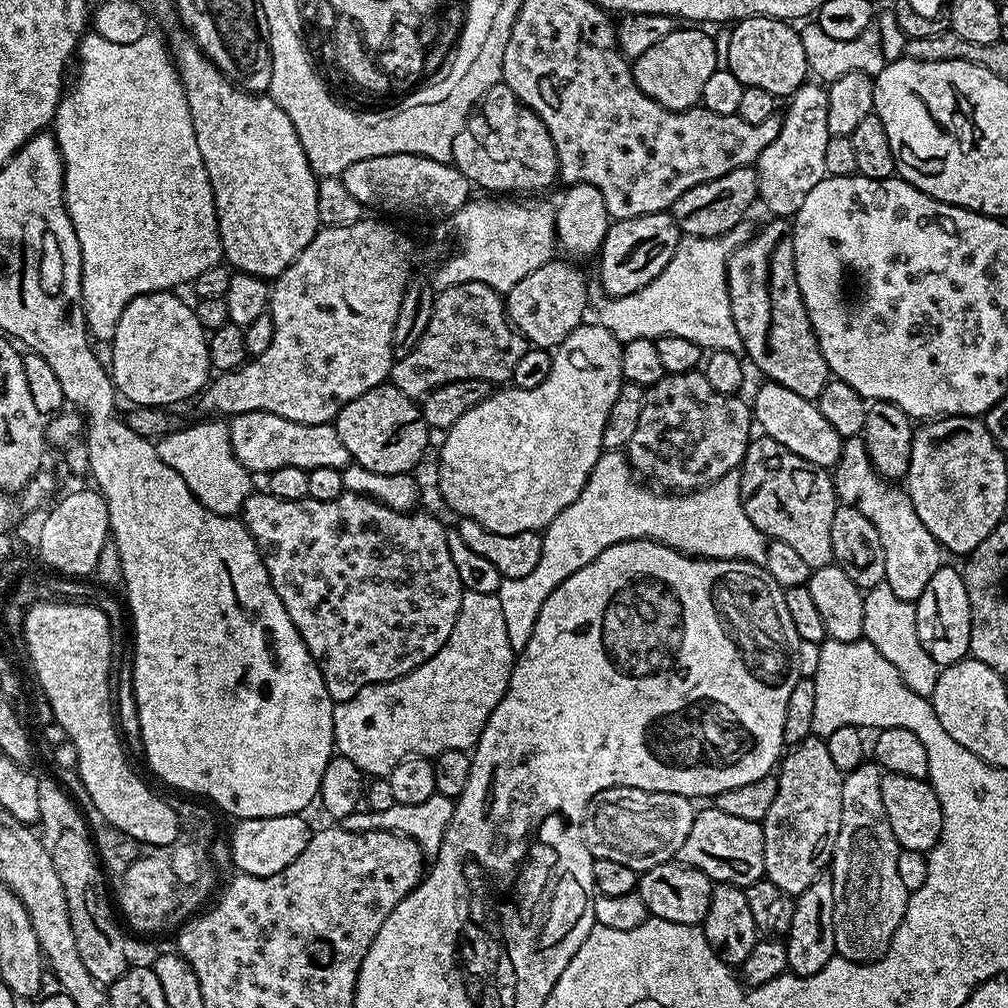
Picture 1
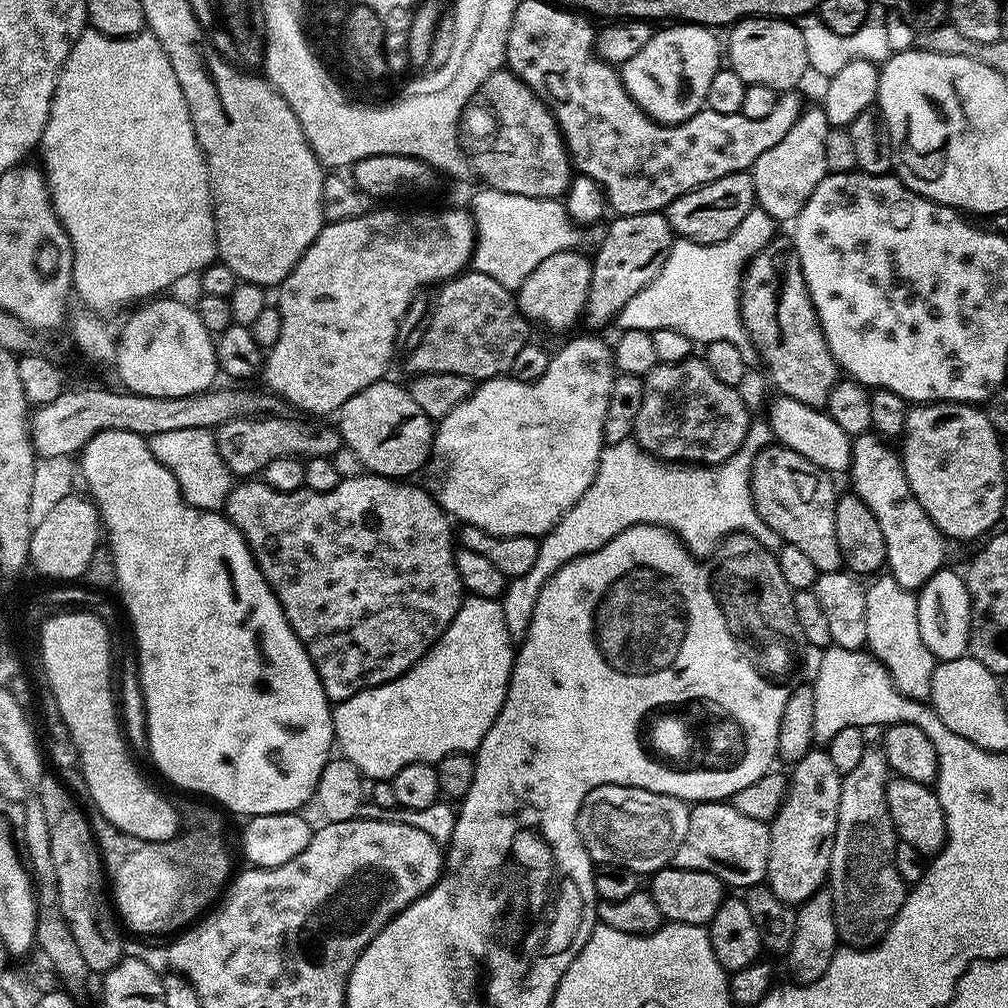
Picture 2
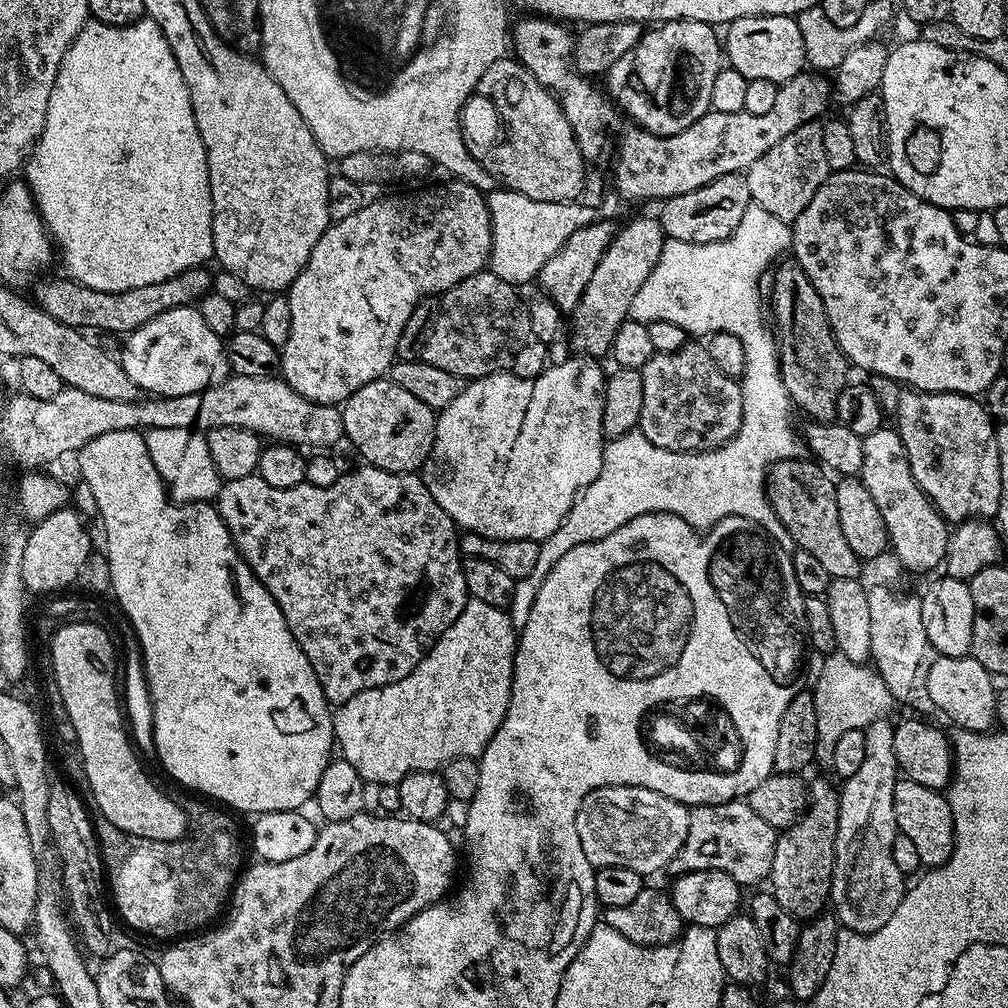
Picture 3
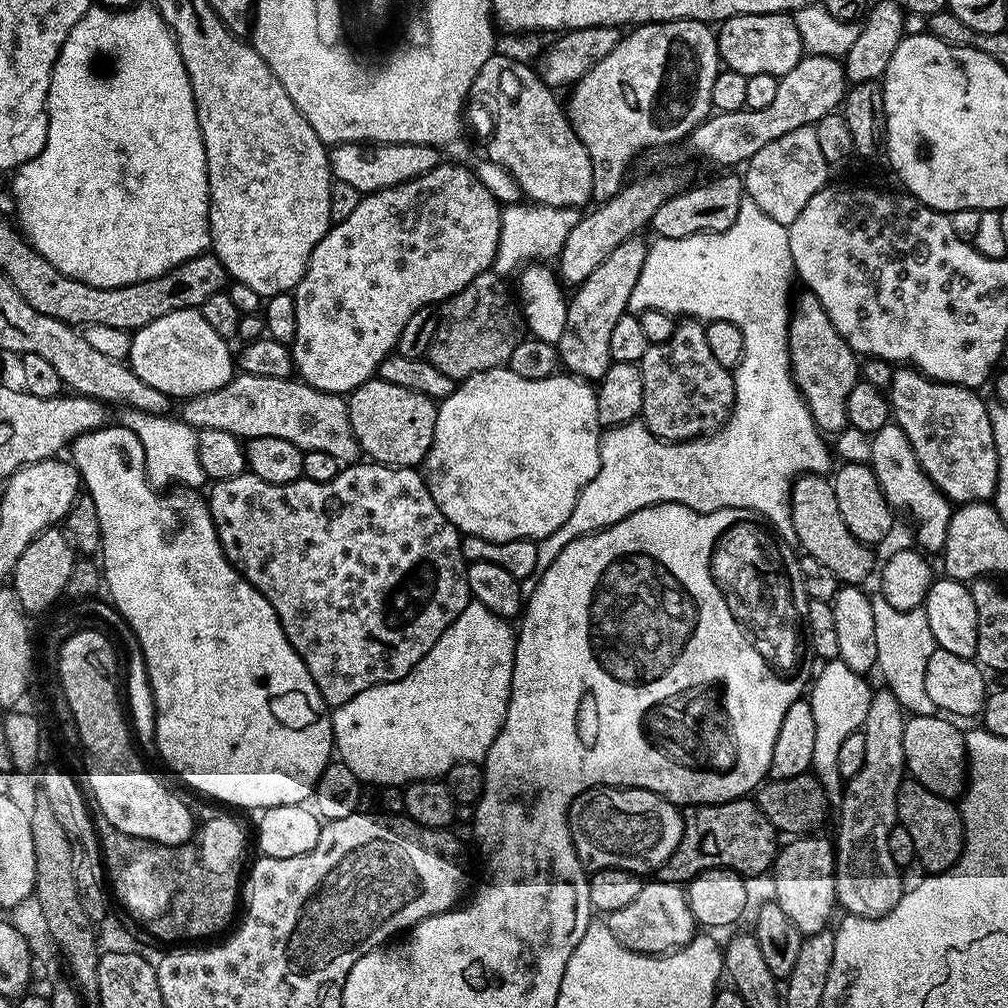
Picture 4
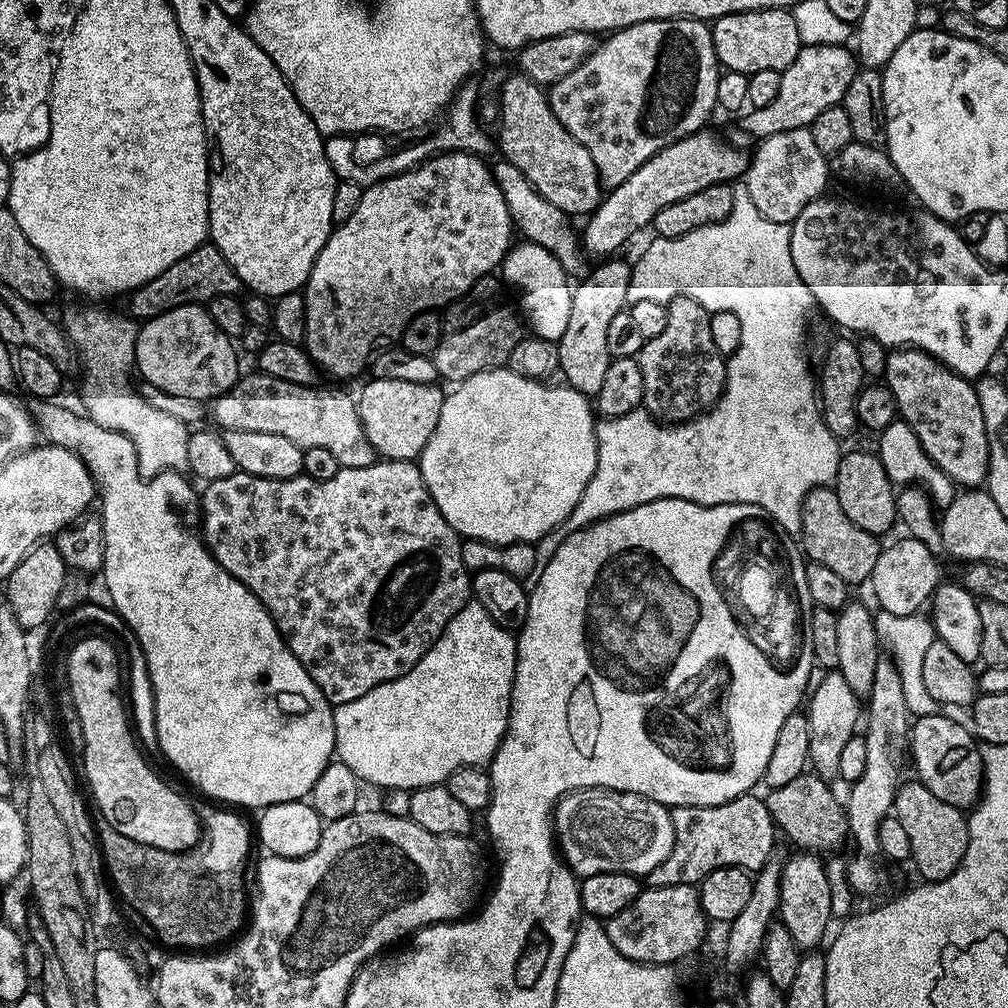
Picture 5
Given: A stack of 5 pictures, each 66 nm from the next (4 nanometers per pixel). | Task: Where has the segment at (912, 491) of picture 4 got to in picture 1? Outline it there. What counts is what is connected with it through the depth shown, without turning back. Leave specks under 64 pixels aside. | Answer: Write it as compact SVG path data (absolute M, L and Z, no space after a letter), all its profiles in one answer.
M863 435L850 436L843 441L840 460L834 467L834 483L839 503L854 506L854 510L866 514L866 518L874 522L874 530L878 530L878 538L882 538L882 550L886 554L884 583L898 594L898 598L913 602L919 600L930 578L934 578L942 566L940 543L930 530L926 530L922 518L918 518L918 510L914 510L914 502L910 502L907 491L876 473Z

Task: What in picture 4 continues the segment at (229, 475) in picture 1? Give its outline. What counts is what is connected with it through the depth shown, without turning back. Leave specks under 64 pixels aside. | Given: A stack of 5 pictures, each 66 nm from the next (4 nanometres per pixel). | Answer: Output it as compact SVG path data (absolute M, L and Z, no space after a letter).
M131 410L125 411L124 414L123 427L138 434L138 442L142 442L142 454L146 458L144 473L147 474L148 482L153 488L168 490L173 486L179 486L184 490L196 490L201 487L200 483L205 483L202 462L198 462L197 429L171 415L155 416Z

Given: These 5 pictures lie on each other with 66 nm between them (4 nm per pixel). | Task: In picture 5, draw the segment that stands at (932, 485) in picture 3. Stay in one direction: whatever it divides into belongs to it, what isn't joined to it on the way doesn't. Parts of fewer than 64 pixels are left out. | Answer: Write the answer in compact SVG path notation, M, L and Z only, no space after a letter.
M911 346L889 351L883 383L894 394L899 419L912 427L928 457L961 489L975 489L988 478L988 430L973 381L951 372L929 352Z

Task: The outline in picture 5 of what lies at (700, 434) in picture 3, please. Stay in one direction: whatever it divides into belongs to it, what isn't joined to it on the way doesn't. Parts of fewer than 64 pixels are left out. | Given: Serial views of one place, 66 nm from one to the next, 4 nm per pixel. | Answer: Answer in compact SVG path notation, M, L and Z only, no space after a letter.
M685 296L674 298L667 306L666 326L662 334L644 341L638 357L644 391L642 408L665 424L682 424L716 405L724 392L728 365L710 335L708 309L694 302L694 298Z

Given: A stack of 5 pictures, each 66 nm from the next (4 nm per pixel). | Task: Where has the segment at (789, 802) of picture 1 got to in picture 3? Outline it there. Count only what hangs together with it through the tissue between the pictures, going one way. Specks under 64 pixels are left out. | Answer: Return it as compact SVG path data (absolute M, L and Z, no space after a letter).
M828 780L811 781L808 784L808 805L804 807L804 814L776 837L774 866L768 875L770 891L774 898L778 898L779 904L785 910L790 910L790 914L801 922L821 915L829 903L839 813L840 794L837 785L832 785Z

